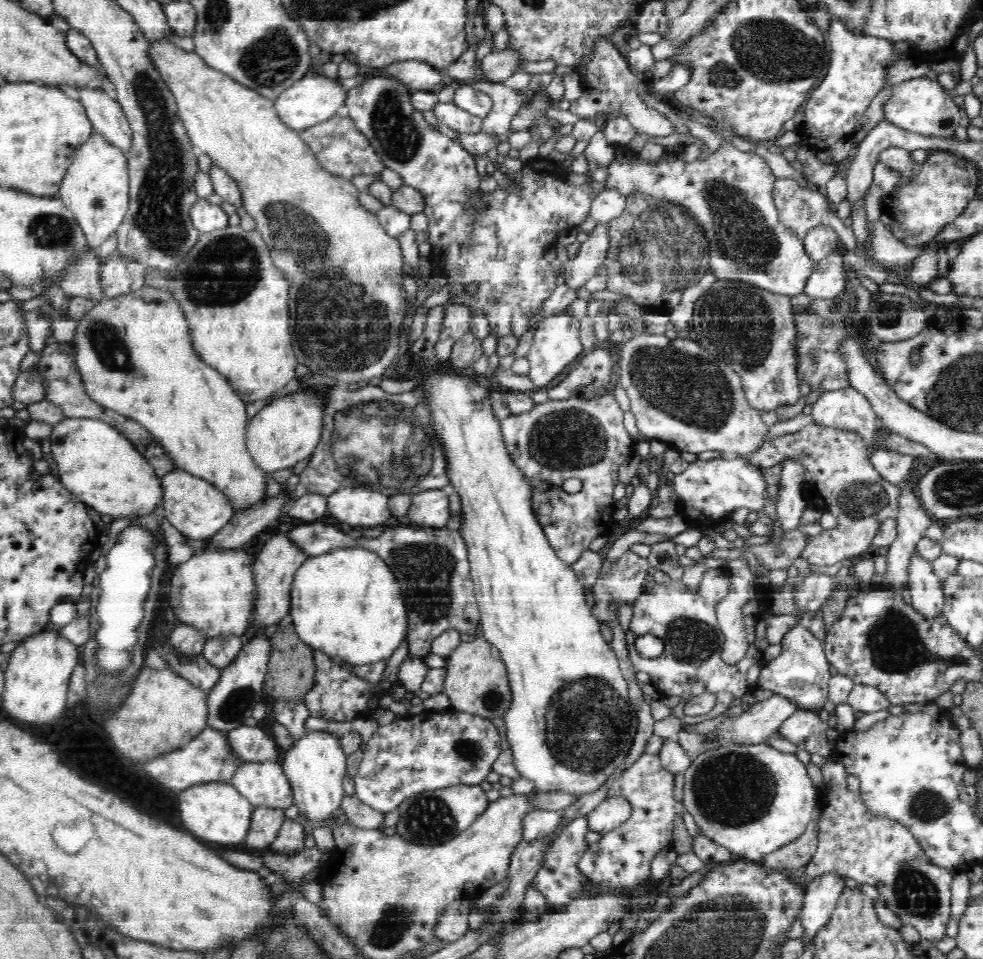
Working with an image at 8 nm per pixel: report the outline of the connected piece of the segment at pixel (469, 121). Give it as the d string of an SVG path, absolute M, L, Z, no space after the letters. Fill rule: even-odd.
M453 101L440 102L430 108L436 116L436 120L447 124L454 130L460 132L480 132L483 125L483 117L472 114L463 108L460 108Z

